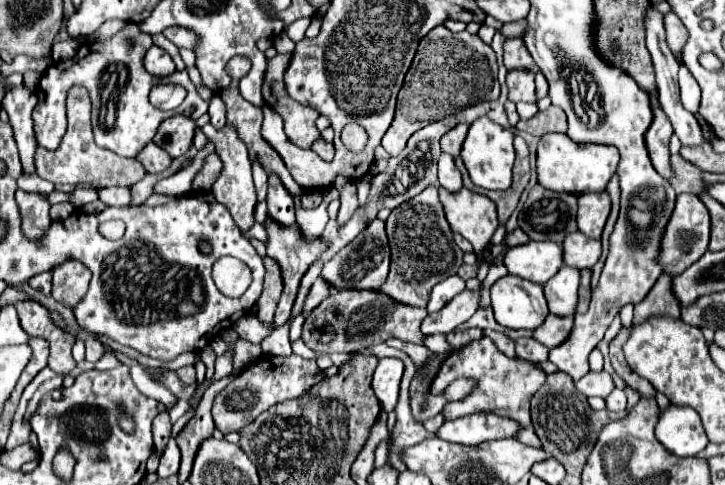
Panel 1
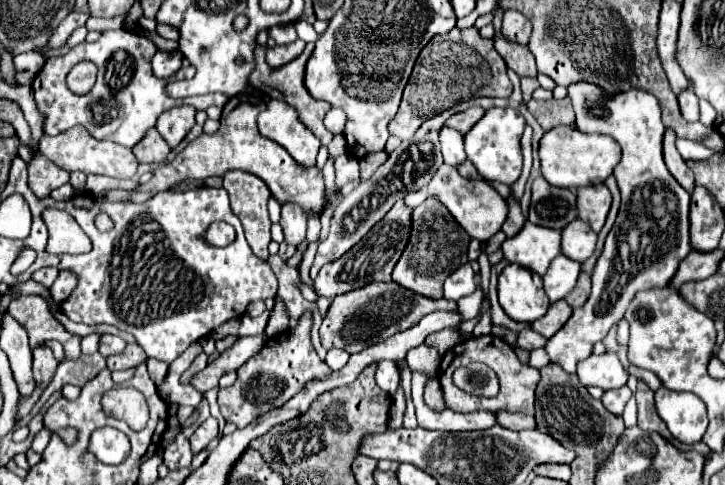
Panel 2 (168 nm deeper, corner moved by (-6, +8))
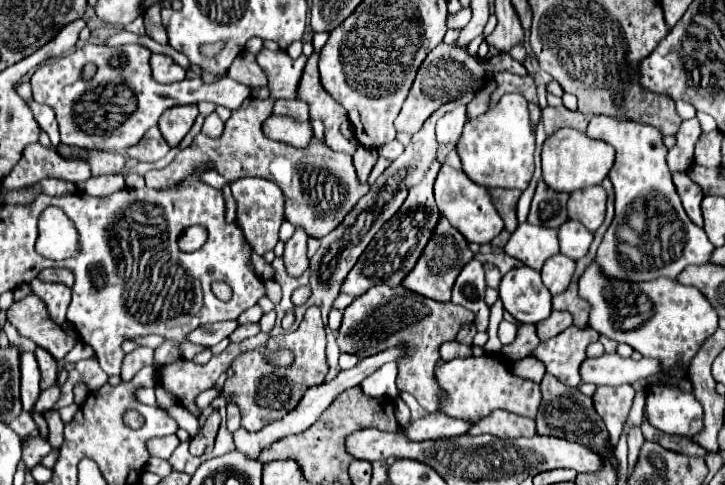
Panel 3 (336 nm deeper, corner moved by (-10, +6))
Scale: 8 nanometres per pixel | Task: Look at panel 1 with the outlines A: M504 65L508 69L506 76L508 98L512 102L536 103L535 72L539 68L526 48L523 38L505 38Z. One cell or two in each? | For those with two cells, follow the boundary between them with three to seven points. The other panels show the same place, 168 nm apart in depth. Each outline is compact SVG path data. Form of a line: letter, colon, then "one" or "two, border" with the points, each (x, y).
A: two, border (508, 69), (524, 68), (534, 72)

